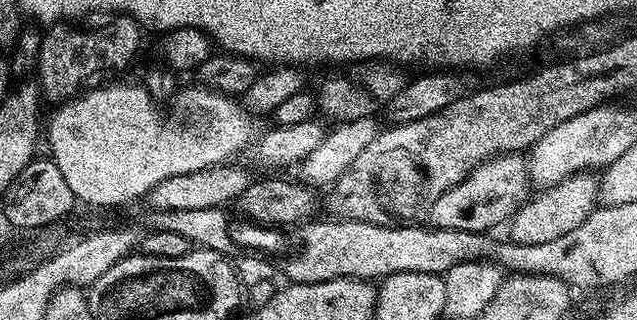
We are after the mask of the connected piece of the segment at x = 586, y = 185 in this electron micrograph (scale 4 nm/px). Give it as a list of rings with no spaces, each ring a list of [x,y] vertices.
[[[591,172],[576,173],[553,185],[538,191],[512,215],[509,222],[510,241],[525,244],[545,244],[577,228],[596,209],[598,203],[598,179]]]

